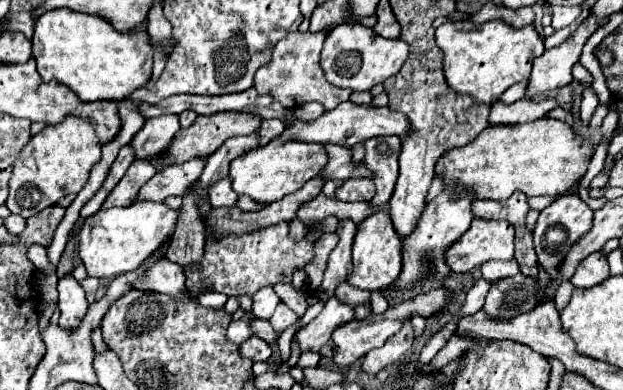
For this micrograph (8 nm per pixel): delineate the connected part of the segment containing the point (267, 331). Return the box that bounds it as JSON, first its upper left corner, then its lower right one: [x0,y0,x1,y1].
[253,320,281,344]

